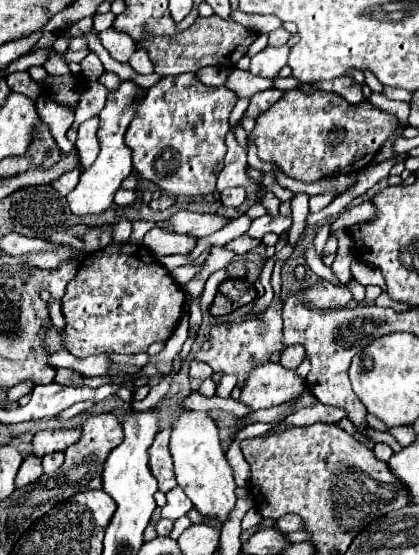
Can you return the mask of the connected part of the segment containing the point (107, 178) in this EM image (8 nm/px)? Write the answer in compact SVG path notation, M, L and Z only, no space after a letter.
M122 81L116 91L108 93L106 105L100 111L100 129L98 129L98 143L100 143L100 155L94 161L94 165L86 171L82 171L78 185L72 193L68 193L68 205L72 213L84 215L84 213L100 213L106 211L114 199L114 193L120 189L120 183L132 173L132 149L126 147L124 135L134 119L140 101L144 101L146 89L136 85L134 81Z

